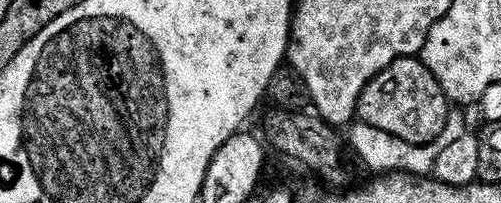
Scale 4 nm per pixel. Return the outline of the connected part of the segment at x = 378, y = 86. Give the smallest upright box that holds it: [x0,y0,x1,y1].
[357,55,451,142]

